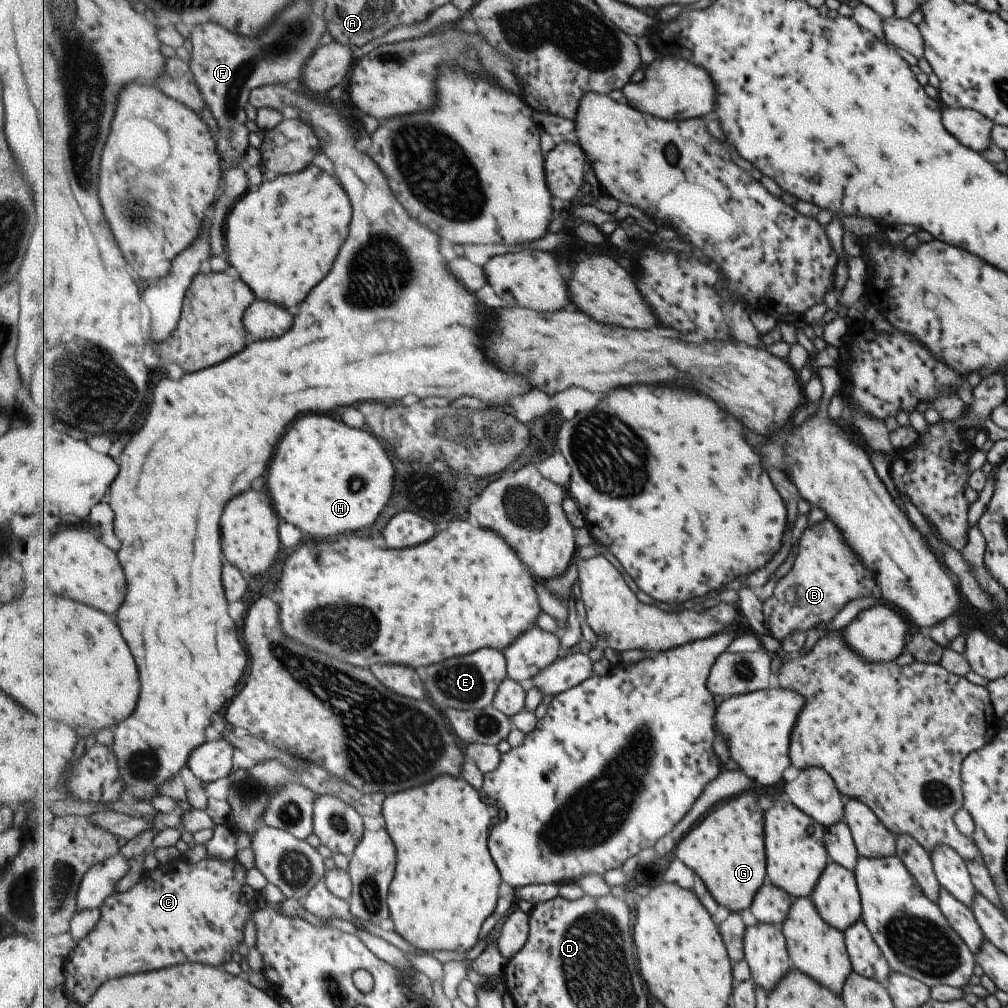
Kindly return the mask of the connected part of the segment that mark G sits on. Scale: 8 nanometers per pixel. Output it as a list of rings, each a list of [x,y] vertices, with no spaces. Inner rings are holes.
[[[753,794],[735,797],[713,810],[697,828],[677,842],[674,854],[699,875],[714,899],[731,912],[751,910],[768,876],[765,811]]]

